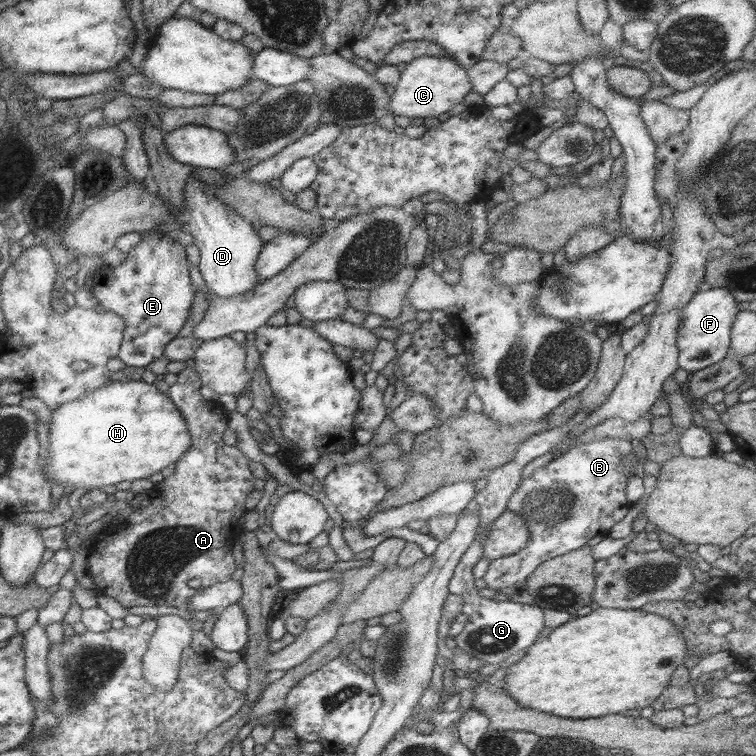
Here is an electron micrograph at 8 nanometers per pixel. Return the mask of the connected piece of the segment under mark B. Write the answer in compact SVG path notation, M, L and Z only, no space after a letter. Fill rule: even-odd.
M604 438L589 443L580 443L568 451L555 456L547 466L538 468L524 479L509 499L507 510L518 514L528 526L530 539L523 550L511 556L496 558L484 574L488 588L500 592L500 588L520 585L536 571L542 562L567 554L585 546L597 535L607 535L612 527L622 521L632 504L627 500L628 476L622 474L622 457L634 455L631 440Z

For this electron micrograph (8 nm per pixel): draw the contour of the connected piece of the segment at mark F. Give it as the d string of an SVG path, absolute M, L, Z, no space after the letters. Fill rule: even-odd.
M708 288L699 291L684 306L683 318L678 326L677 345L679 367L688 373L702 370L720 362L728 354L731 345L731 332L734 319L740 312L738 300L726 289Z

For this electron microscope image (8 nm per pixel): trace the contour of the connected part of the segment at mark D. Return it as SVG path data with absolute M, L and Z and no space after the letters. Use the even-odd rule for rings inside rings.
M192 177L188 180L188 185L184 187L185 206L188 208L186 223L190 226L190 232L194 237L194 243L198 246L200 255L199 271L204 277L204 283L208 286L208 291L220 297L236 297L248 293L260 284L260 278L256 272L256 261L262 252L264 242L257 231L257 225L251 223L244 217L236 214L236 209L224 204L220 197L212 195L206 191L206 183L202 179Z

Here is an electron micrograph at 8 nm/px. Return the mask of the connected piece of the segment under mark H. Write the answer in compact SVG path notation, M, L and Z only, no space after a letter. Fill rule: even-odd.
M123 379L110 381L84 397L52 411L50 450L42 456L46 478L68 489L108 489L118 482L134 482L176 464L192 445L180 410L154 383Z

